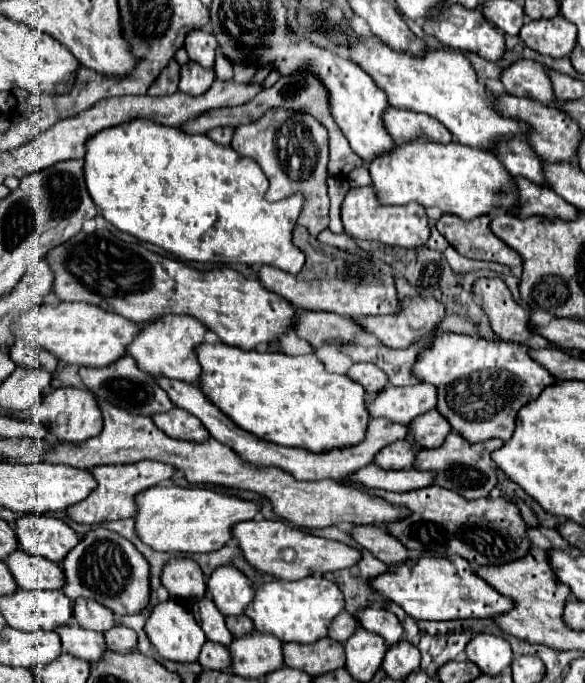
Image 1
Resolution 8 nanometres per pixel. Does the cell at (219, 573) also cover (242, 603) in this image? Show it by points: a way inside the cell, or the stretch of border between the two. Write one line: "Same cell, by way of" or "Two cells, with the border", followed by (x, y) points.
Same cell, by way of (238, 585)

